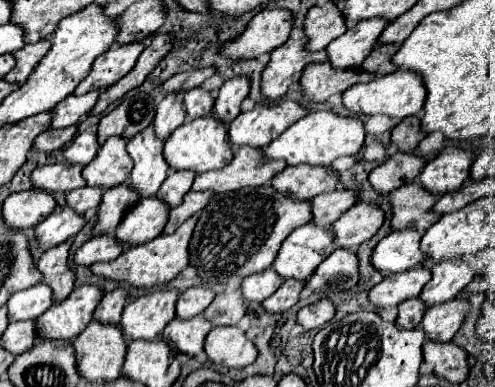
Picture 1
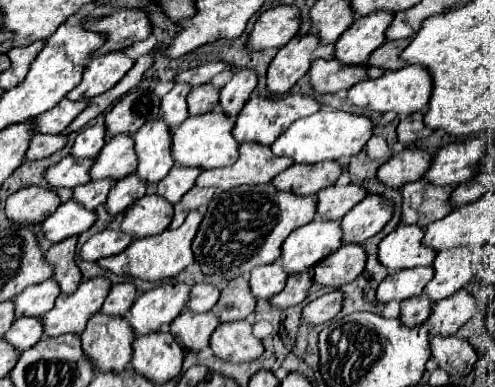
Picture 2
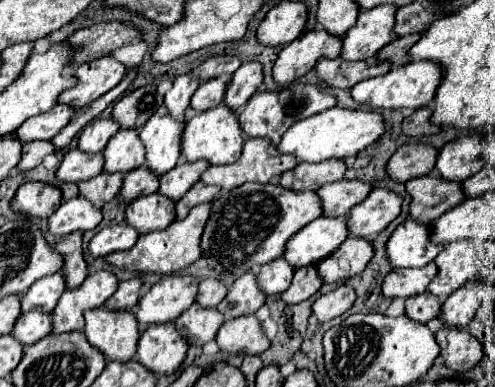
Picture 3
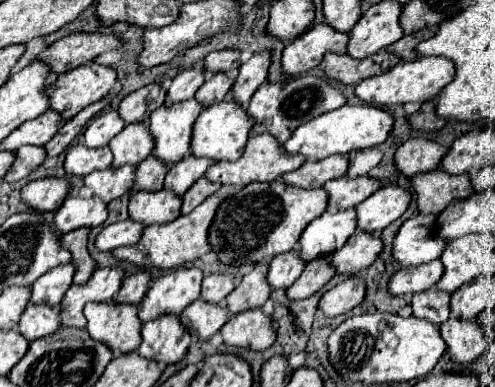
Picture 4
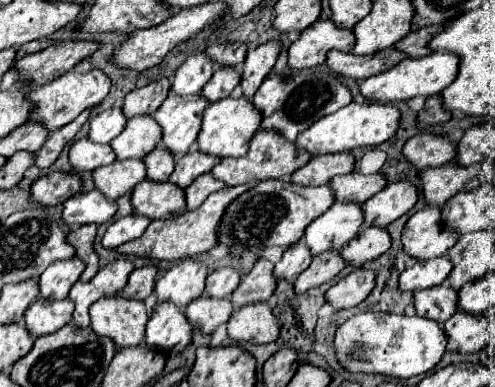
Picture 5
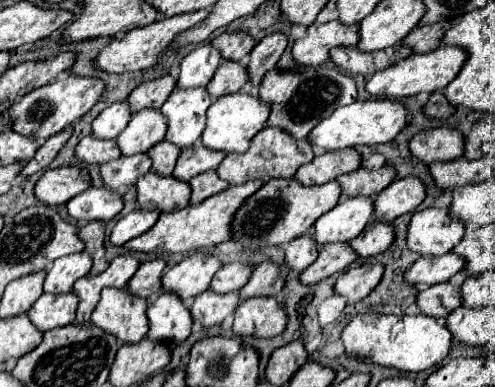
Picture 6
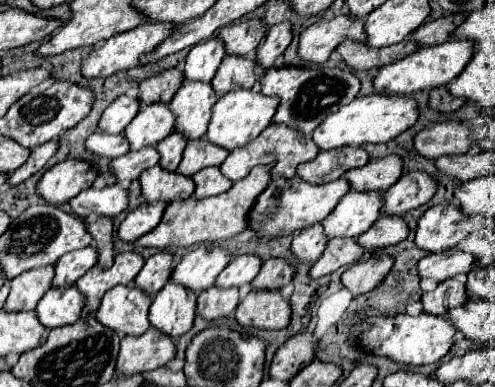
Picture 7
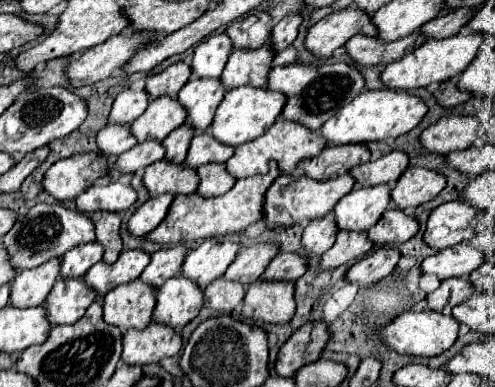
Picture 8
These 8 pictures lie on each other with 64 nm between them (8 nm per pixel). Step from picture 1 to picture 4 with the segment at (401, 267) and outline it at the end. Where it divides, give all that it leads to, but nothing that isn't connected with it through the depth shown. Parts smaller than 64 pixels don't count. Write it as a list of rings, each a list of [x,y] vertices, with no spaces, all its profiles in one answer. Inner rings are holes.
[[[416,214],[408,218],[392,242],[392,256],[400,266],[420,266],[438,260],[444,252],[446,240],[434,238],[436,216]]]

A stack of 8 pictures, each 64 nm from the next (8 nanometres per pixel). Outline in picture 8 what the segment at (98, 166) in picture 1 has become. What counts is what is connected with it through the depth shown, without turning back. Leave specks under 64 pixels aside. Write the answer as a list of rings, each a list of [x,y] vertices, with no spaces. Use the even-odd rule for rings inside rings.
[[[160,96],[148,104],[148,108],[130,124],[130,134],[136,136],[138,144],[144,140],[164,140],[174,128],[186,120],[184,108],[178,100]]]

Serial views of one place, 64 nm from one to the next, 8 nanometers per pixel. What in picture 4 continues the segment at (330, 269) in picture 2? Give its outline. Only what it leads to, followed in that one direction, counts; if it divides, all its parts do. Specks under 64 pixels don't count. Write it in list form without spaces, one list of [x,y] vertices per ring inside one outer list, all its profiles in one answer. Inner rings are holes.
[[[356,230],[346,244],[330,256],[330,266],[336,274],[358,274],[368,268],[382,250],[378,236]]]

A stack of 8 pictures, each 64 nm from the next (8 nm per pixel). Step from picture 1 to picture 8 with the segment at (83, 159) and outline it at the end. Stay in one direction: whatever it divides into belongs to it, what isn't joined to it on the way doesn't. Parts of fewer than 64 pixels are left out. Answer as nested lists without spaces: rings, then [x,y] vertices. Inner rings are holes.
[[[124,90],[116,96],[112,110],[108,114],[108,122],[112,124],[130,124],[134,122],[150,104],[150,98],[144,90],[140,92],[132,92],[132,90]]]

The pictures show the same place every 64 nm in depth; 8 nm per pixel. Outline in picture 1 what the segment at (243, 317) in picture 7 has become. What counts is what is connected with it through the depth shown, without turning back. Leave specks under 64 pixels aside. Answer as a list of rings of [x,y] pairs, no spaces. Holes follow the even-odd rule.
[[[236,326],[212,328],[204,340],[204,352],[212,364],[224,368],[244,368],[258,356],[254,342]]]

